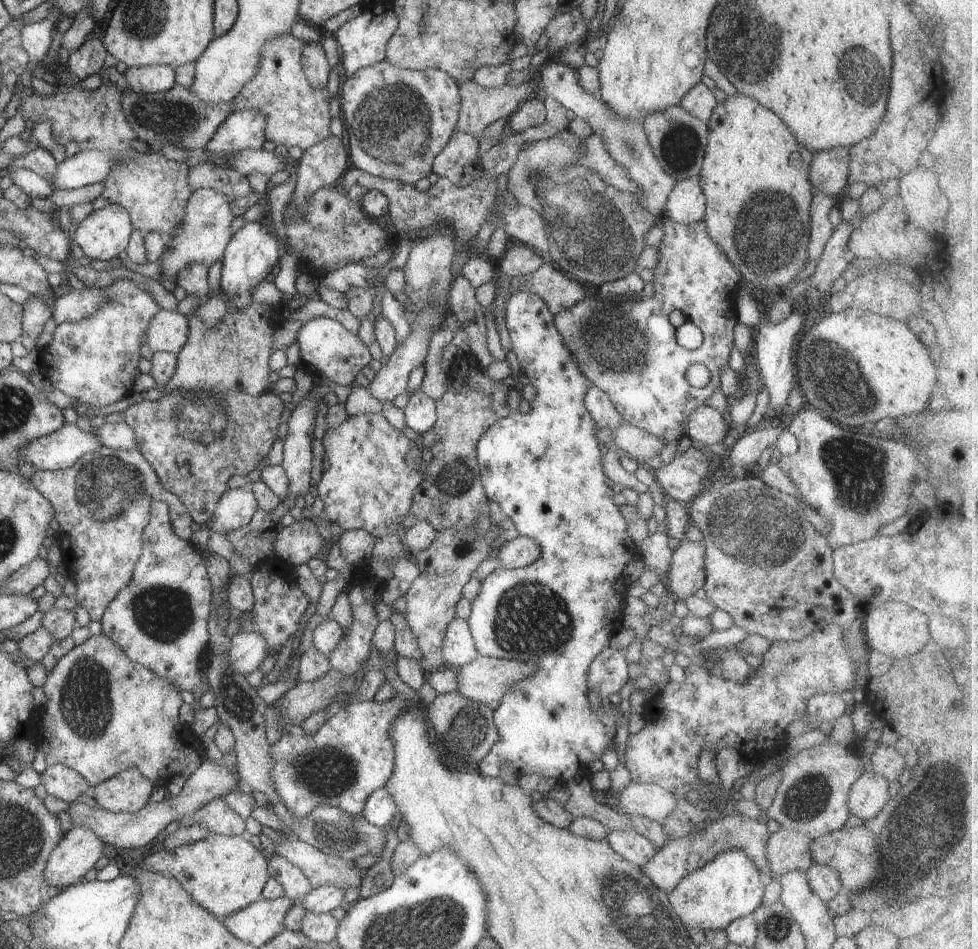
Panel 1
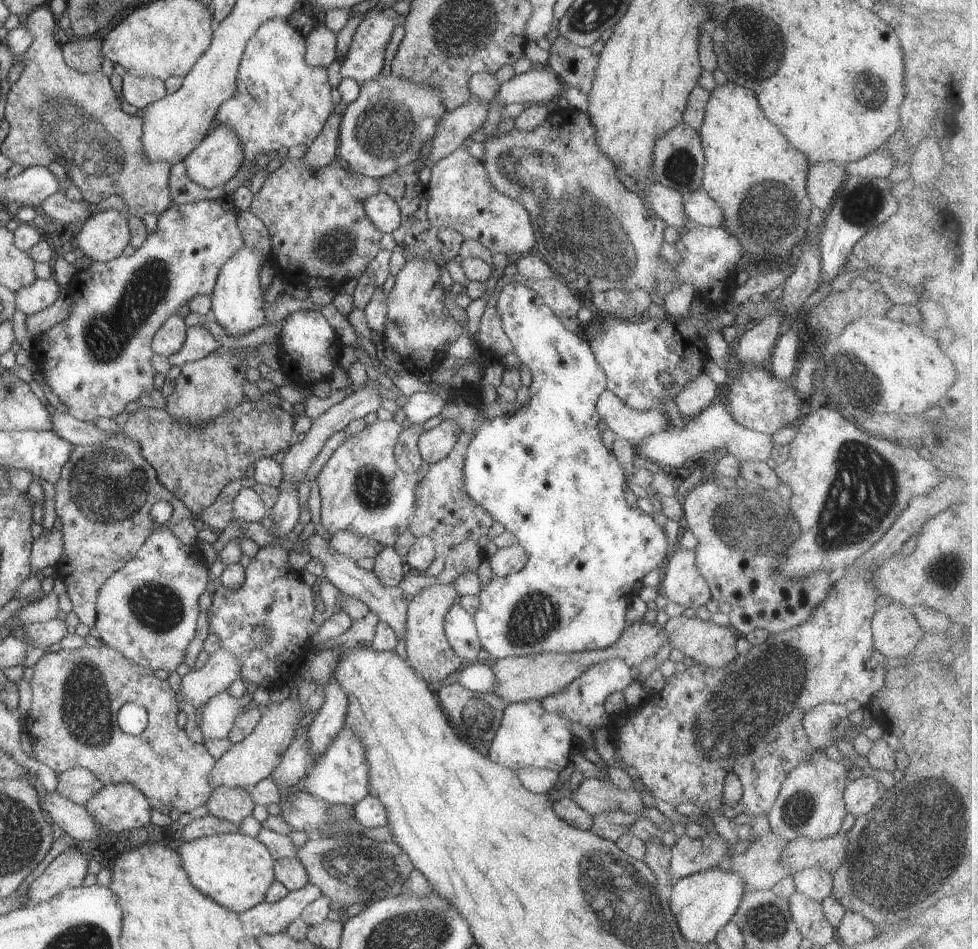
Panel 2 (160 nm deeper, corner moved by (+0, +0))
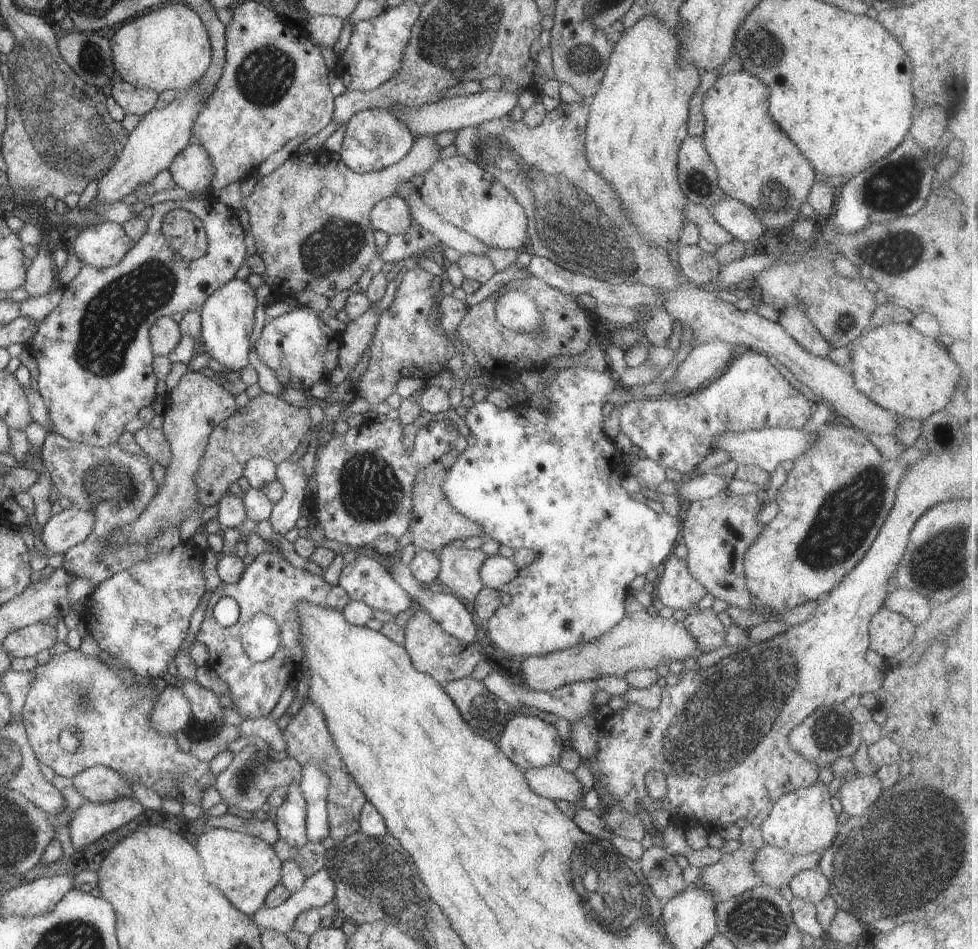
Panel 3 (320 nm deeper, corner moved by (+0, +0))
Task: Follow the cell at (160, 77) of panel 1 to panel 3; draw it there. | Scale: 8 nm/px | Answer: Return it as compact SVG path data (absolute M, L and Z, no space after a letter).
M121 81L111 86L111 97L116 104L127 113L147 115L157 103L158 93L150 89L143 89L133 84Z

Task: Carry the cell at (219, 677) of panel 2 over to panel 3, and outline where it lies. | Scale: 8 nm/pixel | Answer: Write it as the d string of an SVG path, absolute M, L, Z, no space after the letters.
M167 685L155 702L155 710L151 712L151 724L161 735L174 737L178 730L187 729L192 720L189 700L184 696L181 686Z

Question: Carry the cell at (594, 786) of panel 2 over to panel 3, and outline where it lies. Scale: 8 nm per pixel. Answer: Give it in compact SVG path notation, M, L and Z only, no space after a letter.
M558 763L531 768L524 775L532 792L544 798L576 804L582 796L582 788L574 772L566 771Z

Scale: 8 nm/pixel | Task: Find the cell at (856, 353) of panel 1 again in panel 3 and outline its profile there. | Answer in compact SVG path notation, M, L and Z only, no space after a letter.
M892 320L877 328L869 328L850 346L852 353L849 365L853 370L856 388L863 392L874 404L889 410L902 419L923 421L934 412L943 410L952 398L958 384L958 368L948 356L946 348L932 338L922 336L910 324L894 324Z

